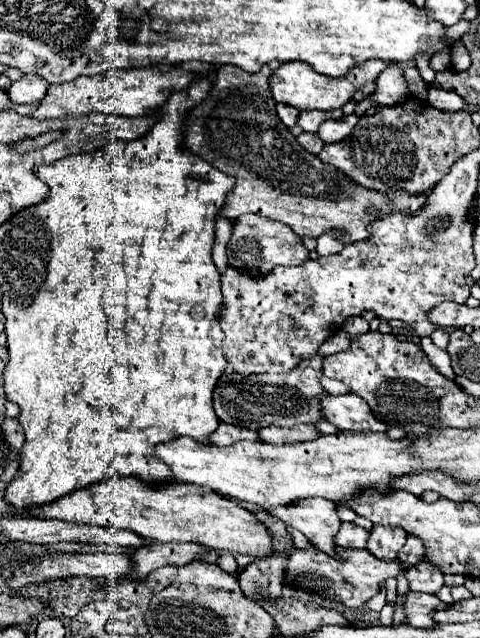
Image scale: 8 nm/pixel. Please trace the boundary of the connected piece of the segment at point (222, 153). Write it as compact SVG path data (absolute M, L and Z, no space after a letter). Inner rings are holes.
M221 65L211 95L191 111L185 129L185 145L189 151L207 159L207 163L223 173L233 175L237 181L227 195L221 215L233 221L243 213L259 213L289 225L299 237L315 239L329 229L341 229L347 233L345 243L353 243L369 237L367 225L373 219L395 211L415 211L415 207L425 203L425 195L385 197L377 195L377 191L365 191L345 179L341 171L321 163L319 157L305 151L277 117L269 87L271 73L273 71L267 65L259 73ZM369 207L379 209L381 213L371 215Z

